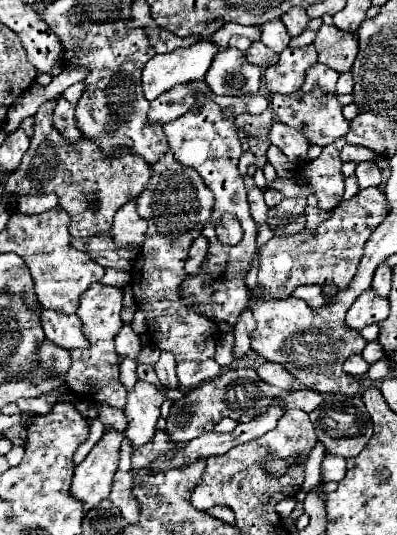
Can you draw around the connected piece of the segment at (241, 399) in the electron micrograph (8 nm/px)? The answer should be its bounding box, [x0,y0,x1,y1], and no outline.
[167,370,323,442]

